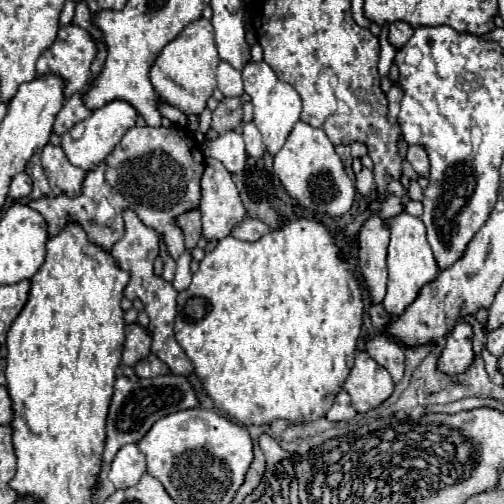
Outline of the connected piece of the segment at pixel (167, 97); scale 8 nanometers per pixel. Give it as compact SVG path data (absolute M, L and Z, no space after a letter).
M198 18L190 22L172 42L164 46L164 50L158 54L150 68L150 80L158 96L184 112L186 116L190 114L200 114L206 108L208 98L216 90L216 68L218 68L218 50L214 46L214 32L210 20Z

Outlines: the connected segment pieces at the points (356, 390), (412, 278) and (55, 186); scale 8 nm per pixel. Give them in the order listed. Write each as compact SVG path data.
M360 352L344 382L344 390L350 394L358 412L368 412L390 398L394 382L382 366L378 366L366 352Z
M406 212L394 216L390 220L390 246L388 246L388 290L384 298L384 308L390 316L398 316L404 312L408 304L414 302L420 288L432 282L438 276L438 266L432 256L430 244L426 240L426 226L420 218L410 216Z
M46 144L42 154L40 154L38 164L44 168L54 196L58 196L58 194L76 196L80 192L80 186L82 186L86 172L82 168L72 166L60 146Z

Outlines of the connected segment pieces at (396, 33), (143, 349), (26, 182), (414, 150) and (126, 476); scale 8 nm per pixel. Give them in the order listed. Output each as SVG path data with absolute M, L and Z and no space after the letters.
M392 22L392 24L388 26L388 30L390 30L388 40L390 40L390 44L392 44L394 48L402 48L402 46L410 40L410 36L412 36L412 32L414 32L414 28L412 28L410 24L406 24L406 22Z
M128 324L124 332L126 332L126 342L122 352L122 364L136 366L150 354L150 336L144 332L140 324Z
M26 172L16 174L14 180L12 180L12 184L10 184L10 192L8 192L10 200L14 200L14 198L26 198L30 192L32 192L32 180L30 180L30 176Z
M408 146L408 154L406 154L408 162L414 166L414 170L418 172L418 176L428 178L430 174L430 162L426 156L426 150L422 146Z
M138 444L122 446L110 464L108 478L112 484L116 488L130 488L138 484L142 474L146 474L146 456L138 450Z

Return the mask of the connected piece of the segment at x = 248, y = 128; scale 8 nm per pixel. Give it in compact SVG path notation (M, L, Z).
M246 122L242 126L242 136L244 136L244 142L246 142L246 152L252 156L252 158L262 158L264 156L264 144L262 144L262 136L258 132L258 128L254 126L254 122Z

